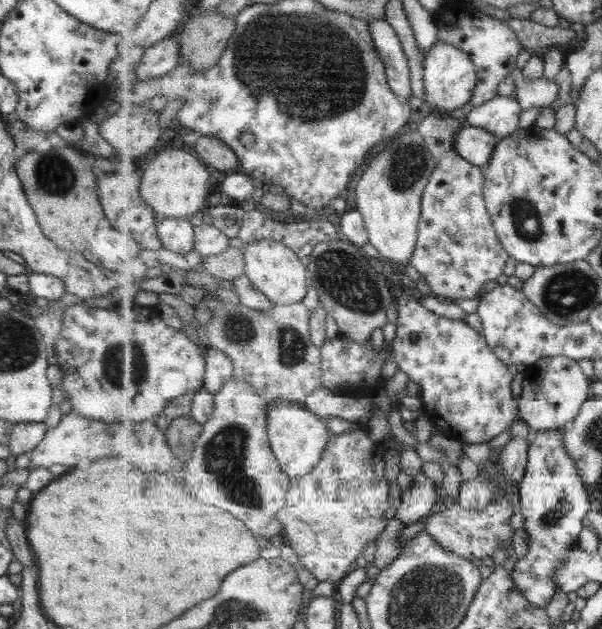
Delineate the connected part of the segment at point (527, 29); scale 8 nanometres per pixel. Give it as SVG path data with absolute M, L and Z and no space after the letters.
M511 18L506 22L516 32L523 49L530 53L539 49L545 50L552 45L564 45L574 39L577 44L584 40L584 38L578 38L575 30L558 26L549 27L532 19Z

